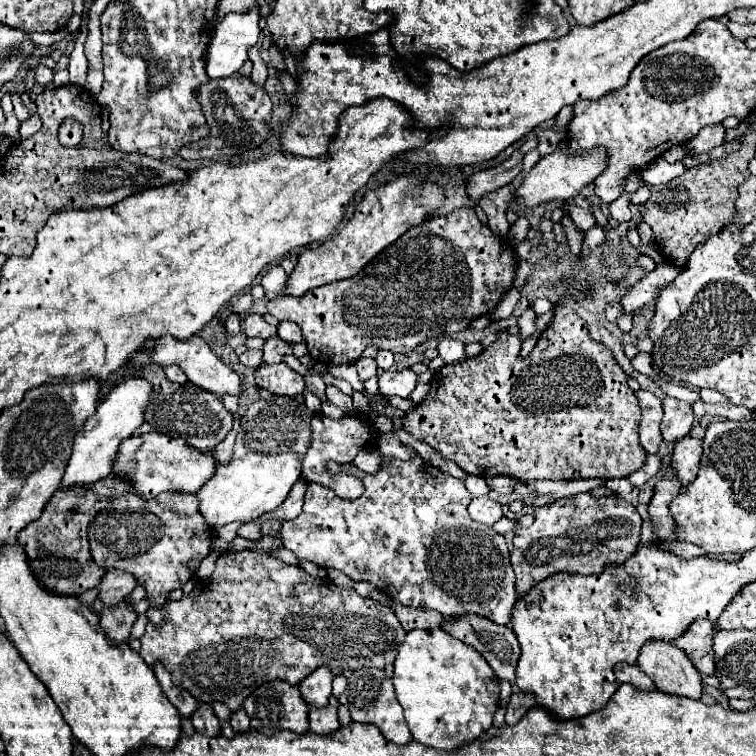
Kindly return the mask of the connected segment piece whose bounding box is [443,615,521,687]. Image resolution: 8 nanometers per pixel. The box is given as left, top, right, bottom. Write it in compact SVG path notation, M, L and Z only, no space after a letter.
M465 615L463 619L451 619L443 629L447 633L451 633L453 637L457 637L459 641L467 643L469 647L477 649L487 659L487 663L491 665L495 675L499 679L509 681L515 687L515 667L517 667L521 651L519 651L519 643L517 643L517 637L513 635L511 627L489 623L489 619L481 619L479 615Z

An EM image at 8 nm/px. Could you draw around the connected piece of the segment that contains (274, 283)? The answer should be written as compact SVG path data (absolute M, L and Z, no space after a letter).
M275 263L275 265L263 275L263 281L261 281L261 285L263 285L263 289L265 289L267 293L279 293L285 283L287 283L287 273L285 273L285 269L283 269L279 263Z

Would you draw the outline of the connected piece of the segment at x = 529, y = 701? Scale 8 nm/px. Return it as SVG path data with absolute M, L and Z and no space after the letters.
M515 691L507 703L507 713L505 713L505 723L513 725L517 723L531 707L535 705L535 697L531 693L523 693L523 691Z

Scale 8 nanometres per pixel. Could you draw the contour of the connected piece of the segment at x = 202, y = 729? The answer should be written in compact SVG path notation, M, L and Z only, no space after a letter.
M201 703L201 705L197 707L197 711L193 711L191 723L193 723L193 727L195 727L199 733L203 733L203 735L217 735L217 733L221 731L219 719L217 719L217 715L213 713L213 709L211 709L209 703Z

